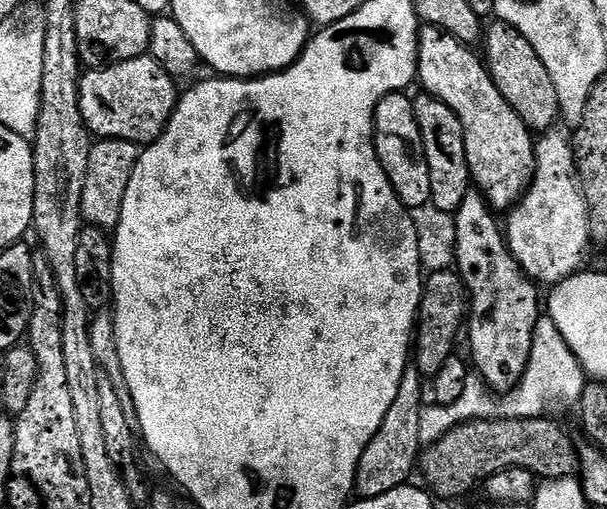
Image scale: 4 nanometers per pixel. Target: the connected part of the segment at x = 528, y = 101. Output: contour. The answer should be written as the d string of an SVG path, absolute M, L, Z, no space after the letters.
M498 20L492 21L485 30L485 65L491 72L491 79L497 84L501 96L509 100L509 108L521 116L527 129L532 132L546 132L560 121L559 97L553 84L553 76L549 76L549 68L541 64L537 52L533 52L533 44L521 36L513 27Z

